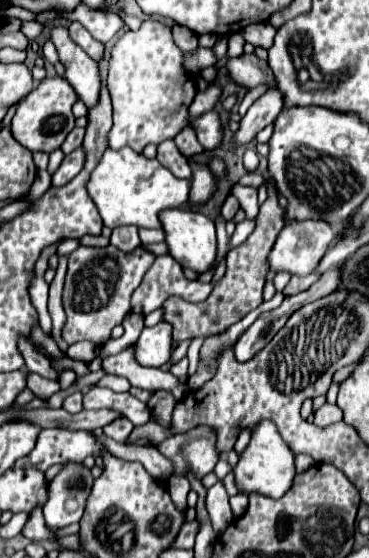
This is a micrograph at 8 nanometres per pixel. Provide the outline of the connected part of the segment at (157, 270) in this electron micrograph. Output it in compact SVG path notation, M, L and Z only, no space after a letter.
M157 256L151 268L147 270L143 282L131 296L131 312L147 316L153 310L163 306L163 300L171 294L179 294L189 302L203 302L213 290L211 282L189 280L183 274L179 262L171 256Z

